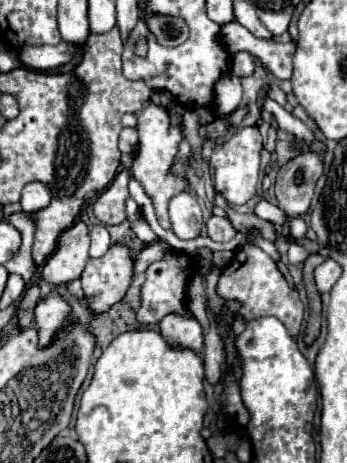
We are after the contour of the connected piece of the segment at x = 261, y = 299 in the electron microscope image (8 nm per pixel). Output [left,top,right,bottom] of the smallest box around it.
[217,245,305,337]

